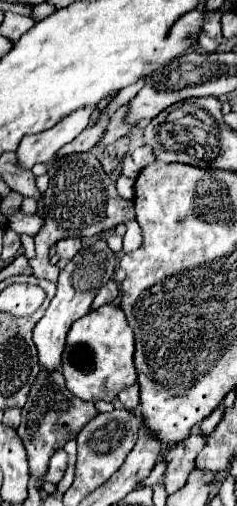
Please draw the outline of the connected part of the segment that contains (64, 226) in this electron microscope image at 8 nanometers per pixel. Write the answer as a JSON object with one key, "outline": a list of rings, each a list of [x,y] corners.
{"outline":[[[85,152],[85,154],[71,154],[65,158],[55,160],[47,174],[51,176],[49,188],[45,190],[45,224],[41,232],[35,236],[35,258],[31,258],[33,274],[39,278],[47,278],[51,282],[57,282],[57,276],[61,272],[59,266],[49,264],[49,248],[57,244],[59,240],[67,236],[87,236],[95,238],[99,234],[111,232],[117,224],[125,222],[129,216],[135,218],[133,204],[123,200],[117,190],[115,182],[105,174],[101,162]]]}

